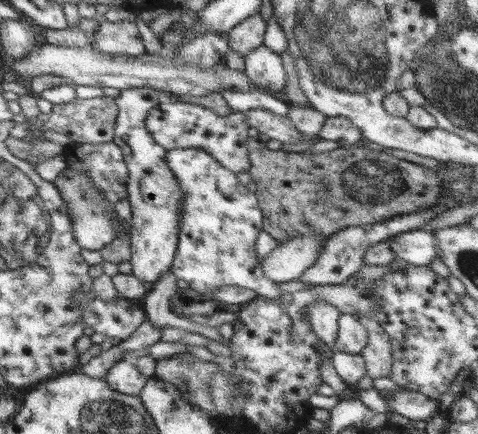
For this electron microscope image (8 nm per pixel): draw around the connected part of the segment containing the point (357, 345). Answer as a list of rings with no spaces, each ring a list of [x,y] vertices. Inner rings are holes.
[[[343,314],[338,336],[338,351],[348,354],[360,354],[370,344],[370,332],[365,324],[353,314]]]

